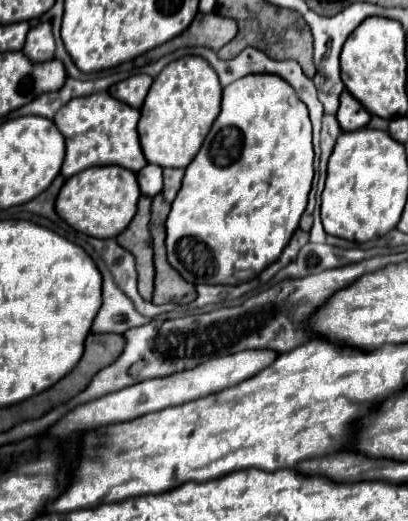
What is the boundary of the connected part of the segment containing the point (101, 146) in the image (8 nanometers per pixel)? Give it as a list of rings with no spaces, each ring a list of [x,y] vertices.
[[[97,92],[85,98],[69,100],[55,114],[53,122],[57,124],[59,132],[65,136],[65,142],[67,142],[67,156],[61,166],[61,174],[65,178],[91,166],[117,164],[137,172],[141,170],[141,166],[147,164],[139,144],[139,134],[137,134],[139,110],[113,98],[109,92]]]

